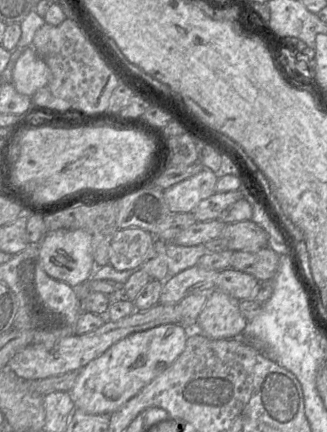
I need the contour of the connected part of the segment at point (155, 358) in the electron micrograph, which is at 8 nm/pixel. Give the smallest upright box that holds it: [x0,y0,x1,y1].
[69,324,190,414]

